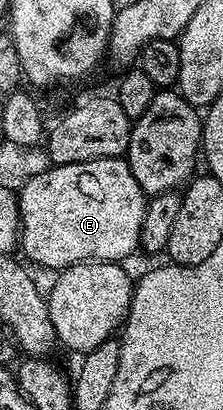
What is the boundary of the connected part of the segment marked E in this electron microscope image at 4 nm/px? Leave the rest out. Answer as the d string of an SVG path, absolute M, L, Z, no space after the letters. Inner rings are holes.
M124 157L52 165L18 189L19 248L44 269L69 269L83 261L123 262L140 249L146 195Z

